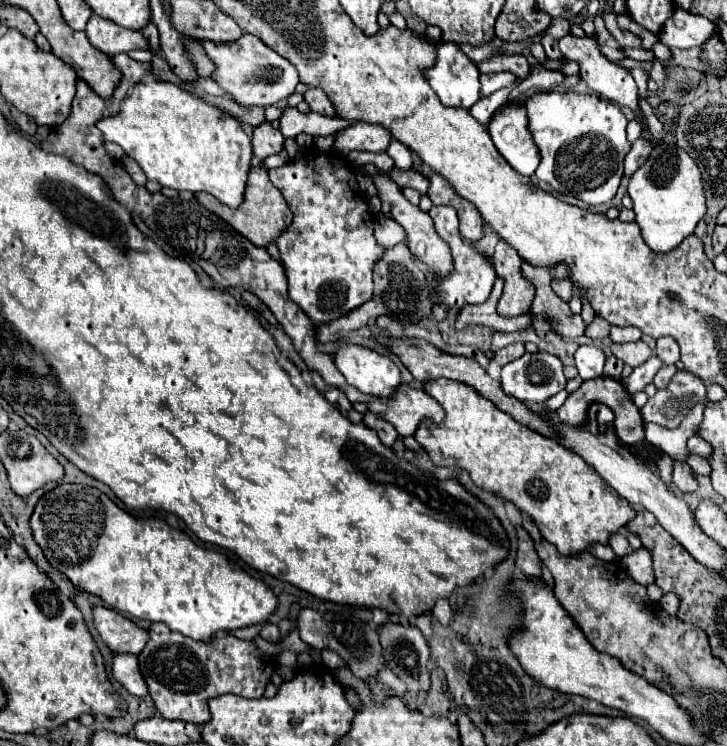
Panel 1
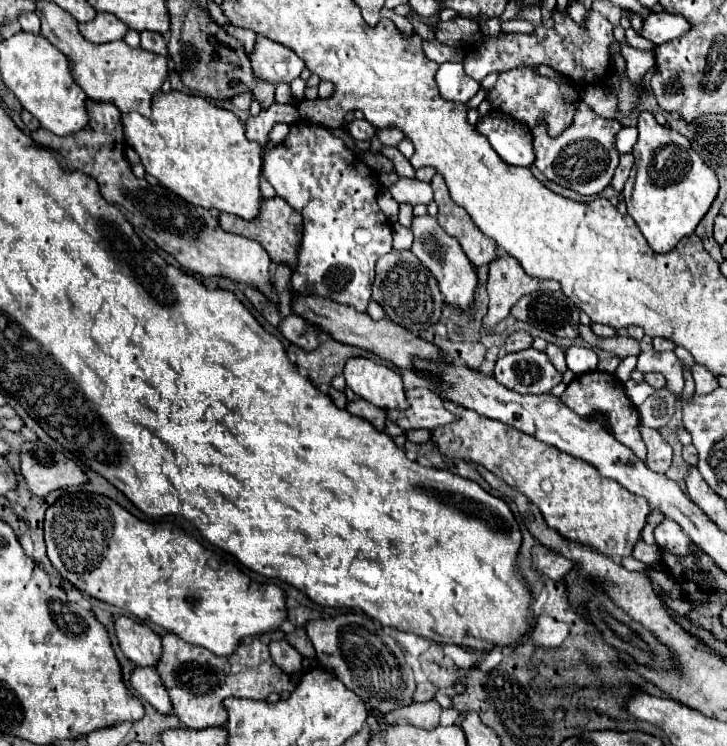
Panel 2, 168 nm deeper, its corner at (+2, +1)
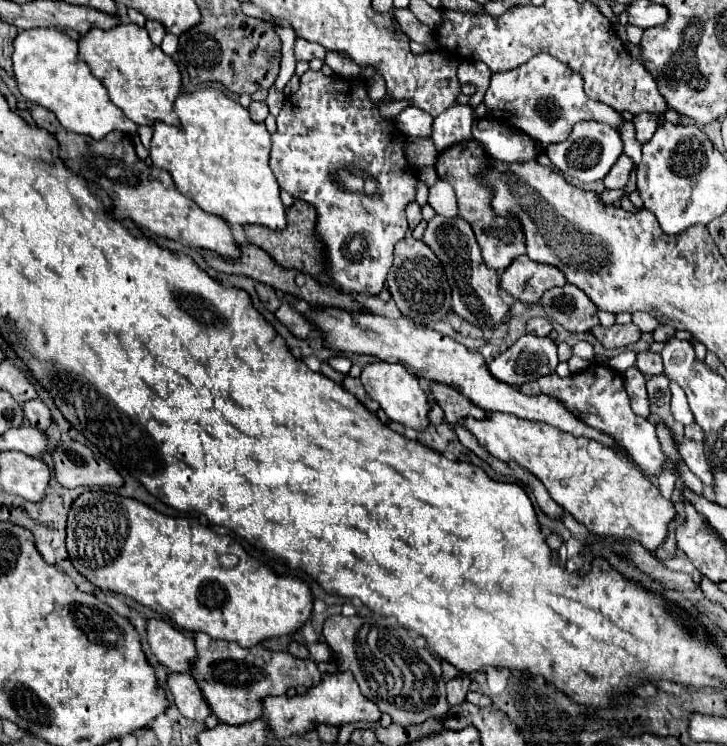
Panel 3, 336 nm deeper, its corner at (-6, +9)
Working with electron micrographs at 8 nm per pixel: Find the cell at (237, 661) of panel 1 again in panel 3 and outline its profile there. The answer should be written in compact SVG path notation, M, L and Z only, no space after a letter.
M194 633L196 645L196 659L190 665L188 673L198 683L210 713L228 725L242 725L252 719L260 719L260 701L266 695L284 695L286 689L292 685L306 685L312 687L320 681L320 671L316 663L310 659L302 661L292 657L290 653L270 651L264 645L254 645L252 649L242 649L236 643L216 641L206 633Z

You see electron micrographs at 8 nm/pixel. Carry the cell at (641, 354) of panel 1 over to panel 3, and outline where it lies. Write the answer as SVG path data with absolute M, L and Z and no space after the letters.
M634 323L628 325L612 325L612 327L594 327L592 335L608 349L618 349L618 347L626 347L632 345L640 339L640 329L636 329Z

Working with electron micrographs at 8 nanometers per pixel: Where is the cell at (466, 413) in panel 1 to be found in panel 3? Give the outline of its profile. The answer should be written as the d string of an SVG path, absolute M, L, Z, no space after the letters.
M486 411L486 417L480 421L466 417L462 419L462 425L490 455L504 463L514 461L536 475L550 497L578 523L588 527L590 533L614 539L634 539L650 553L654 553L666 537L668 523L676 515L672 501L664 499L658 485L636 465L626 461L626 457L612 453L606 445L586 437L572 437L556 427L530 423L500 411Z

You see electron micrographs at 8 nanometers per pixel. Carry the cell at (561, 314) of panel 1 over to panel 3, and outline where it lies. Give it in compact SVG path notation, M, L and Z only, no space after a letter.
M570 283L548 289L540 297L540 307L550 321L560 323L570 333L586 333L598 325L596 305Z

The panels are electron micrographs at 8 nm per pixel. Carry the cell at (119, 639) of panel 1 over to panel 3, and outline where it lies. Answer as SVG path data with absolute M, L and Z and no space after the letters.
M146 619L146 639L154 657L170 671L188 671L192 657L196 657L192 637L164 619Z

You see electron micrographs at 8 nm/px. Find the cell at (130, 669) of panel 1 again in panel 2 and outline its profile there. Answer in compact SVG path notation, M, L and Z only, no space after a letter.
M136 667L132 673L132 687L160 713L172 713L172 703L160 675L152 667Z

